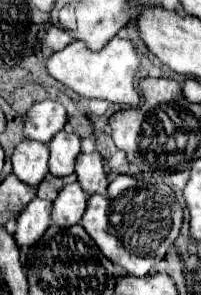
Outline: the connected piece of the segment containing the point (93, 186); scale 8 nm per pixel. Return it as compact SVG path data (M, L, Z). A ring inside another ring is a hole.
M80 153L76 159L78 185L84 187L88 195L104 195L108 177L104 173L104 159L100 153Z

